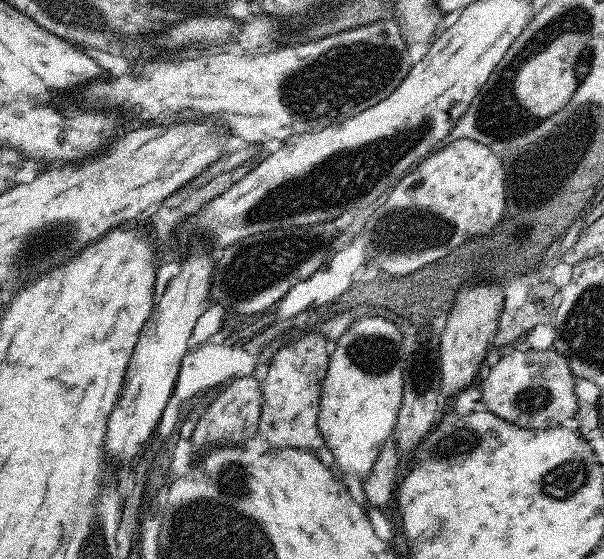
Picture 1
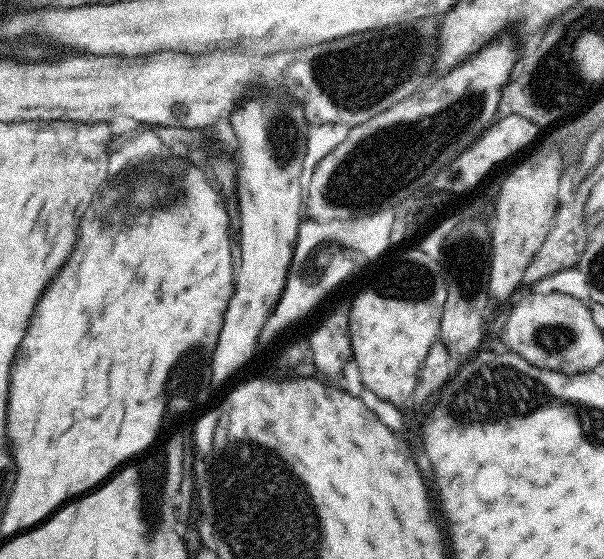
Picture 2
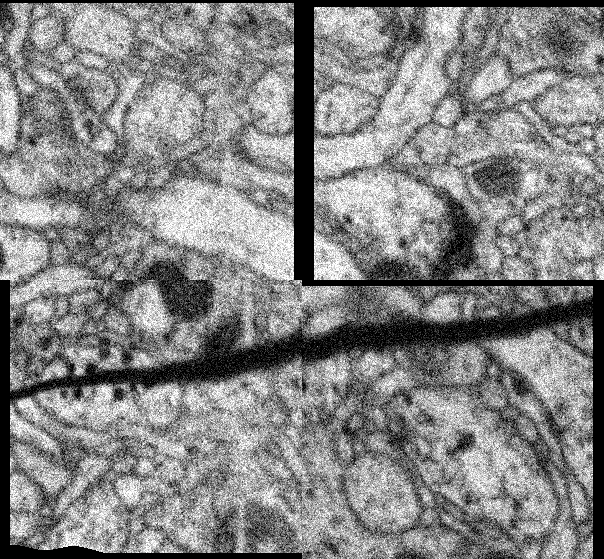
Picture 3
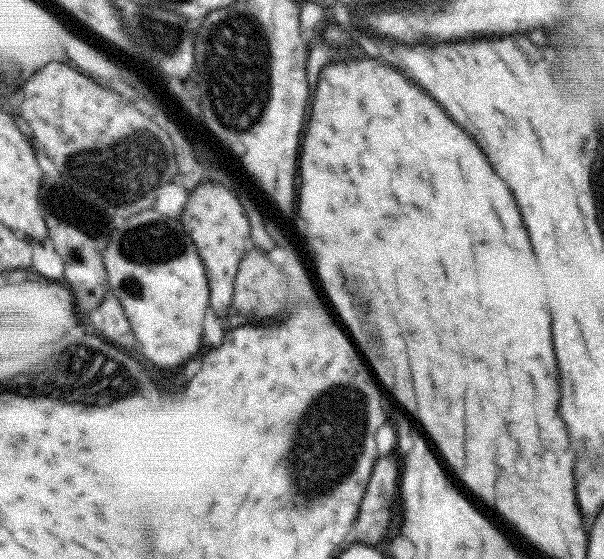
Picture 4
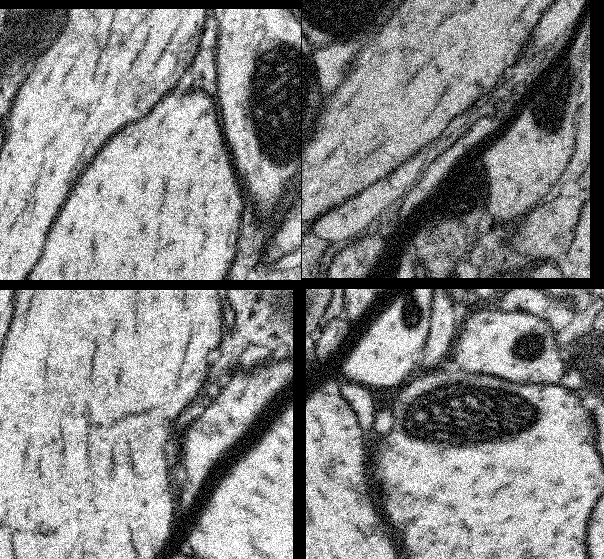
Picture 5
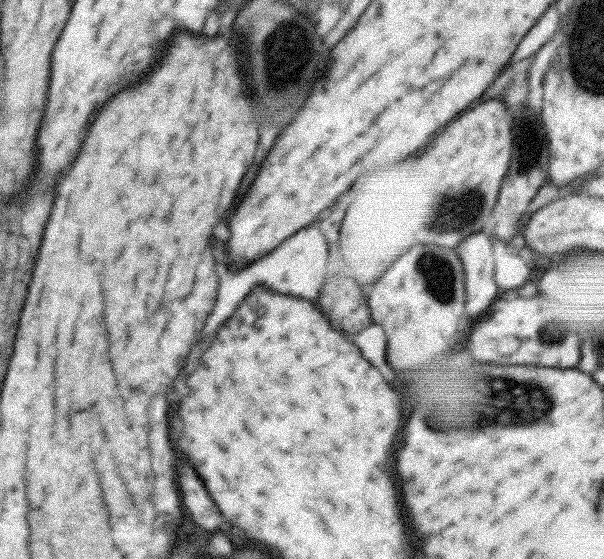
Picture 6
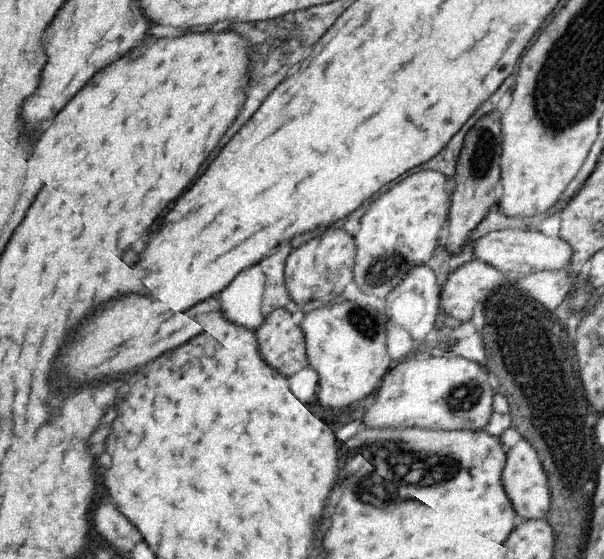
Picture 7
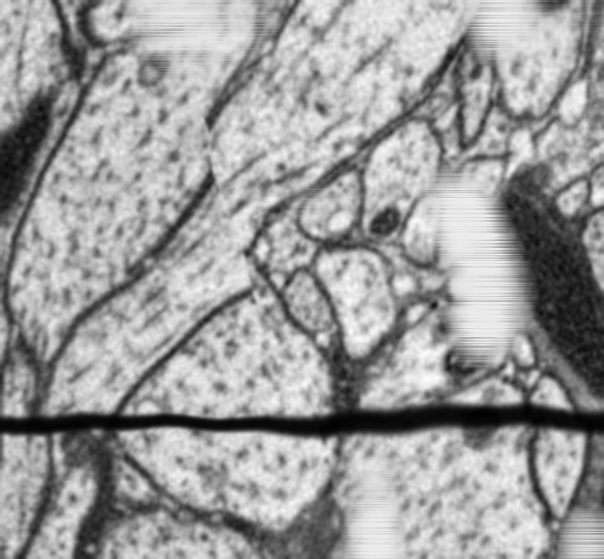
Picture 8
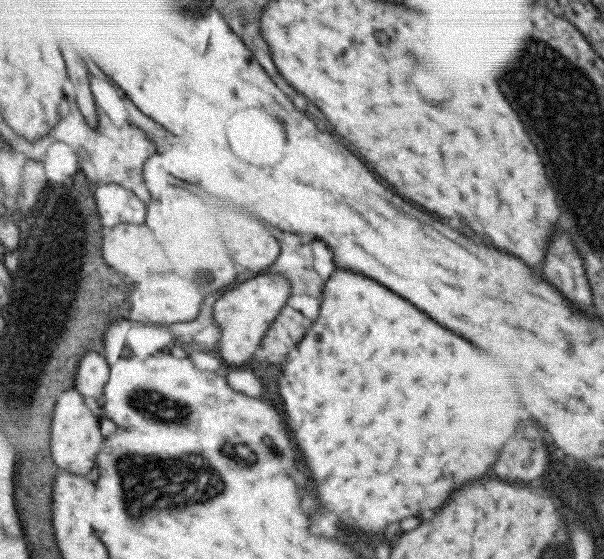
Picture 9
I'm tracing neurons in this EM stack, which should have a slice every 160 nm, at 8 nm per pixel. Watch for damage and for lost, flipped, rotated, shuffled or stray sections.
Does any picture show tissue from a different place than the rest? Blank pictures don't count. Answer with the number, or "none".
3

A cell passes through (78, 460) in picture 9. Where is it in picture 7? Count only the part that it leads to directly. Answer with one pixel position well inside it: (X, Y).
(523, 479)

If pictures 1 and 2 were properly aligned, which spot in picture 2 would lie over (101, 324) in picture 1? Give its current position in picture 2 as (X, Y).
(171, 329)

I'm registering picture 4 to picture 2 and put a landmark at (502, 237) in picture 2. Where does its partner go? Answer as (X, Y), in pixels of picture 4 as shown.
(38, 223)

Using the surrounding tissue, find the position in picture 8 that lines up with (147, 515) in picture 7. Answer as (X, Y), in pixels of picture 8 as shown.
(186, 490)

